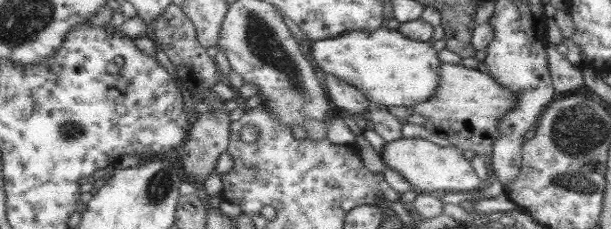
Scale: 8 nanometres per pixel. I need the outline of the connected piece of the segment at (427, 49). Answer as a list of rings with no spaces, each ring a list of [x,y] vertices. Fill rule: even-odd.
[[[399,29],[346,32],[309,46],[310,57],[322,72],[341,77],[357,87],[370,102],[386,106],[415,106],[435,96],[442,77],[442,62],[432,44],[414,41]]]

